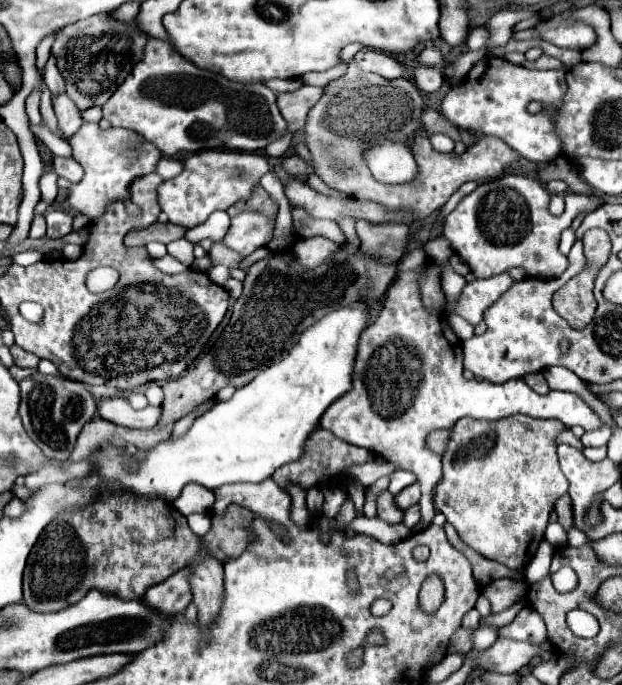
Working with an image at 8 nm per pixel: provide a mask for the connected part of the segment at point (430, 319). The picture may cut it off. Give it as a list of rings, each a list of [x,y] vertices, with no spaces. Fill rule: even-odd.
[[[421,267],[417,271],[411,271],[411,273],[403,273],[389,287],[379,317],[361,333],[359,347],[357,347],[357,359],[355,359],[355,365],[353,365],[353,389],[349,393],[345,393],[341,399],[333,401],[327,407],[327,411],[325,411],[325,415],[321,417],[321,423],[319,423],[323,429],[331,431],[333,435],[343,439],[345,443],[365,447],[365,449],[369,449],[377,455],[387,457],[387,461],[395,463],[399,469],[407,469],[407,471],[413,471],[417,475],[417,479],[423,487],[423,495],[419,501],[421,520],[413,527],[415,533],[429,527],[435,515],[433,489],[441,479],[441,457],[431,453],[425,447],[425,437],[433,429],[449,429],[461,417],[501,419],[501,417],[515,415],[515,413],[527,413],[527,415],[539,417],[539,419],[557,419],[565,427],[581,425],[585,431],[595,429],[595,427],[601,425],[599,417],[589,409],[589,405],[585,405],[581,401],[581,397],[577,397],[573,393],[551,391],[547,395],[537,395],[523,379],[510,379],[501,384],[494,384],[483,379],[465,381],[463,379],[463,365],[461,365],[463,363],[461,361],[463,353],[461,353],[461,347],[457,347],[459,337],[447,325],[445,315],[455,311],[457,315],[467,319],[471,325],[477,325],[483,319],[485,309],[491,307],[511,287],[513,279],[507,273],[501,273],[501,275],[489,277],[489,279],[477,279],[477,281],[463,287],[455,309],[449,303],[445,303],[443,313],[435,315],[435,313],[429,313],[419,299],[417,277],[423,273],[423,269],[425,267]]]

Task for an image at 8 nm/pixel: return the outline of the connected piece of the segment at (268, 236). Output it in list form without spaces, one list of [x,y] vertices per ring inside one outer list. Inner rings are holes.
[[[243,211],[231,217],[231,227],[223,237],[223,243],[241,253],[251,255],[259,247],[267,247],[275,237],[275,221],[257,211]]]

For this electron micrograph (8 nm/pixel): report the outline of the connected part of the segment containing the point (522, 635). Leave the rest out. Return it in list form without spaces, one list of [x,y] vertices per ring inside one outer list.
[[[523,607],[517,617],[499,629],[499,637],[511,637],[515,641],[527,641],[539,645],[545,641],[545,623],[537,611]]]

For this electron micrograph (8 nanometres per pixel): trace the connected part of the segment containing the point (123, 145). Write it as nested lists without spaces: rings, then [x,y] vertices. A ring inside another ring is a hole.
[[[83,123],[83,127],[69,139],[69,145],[73,149],[73,159],[83,167],[85,175],[79,183],[59,179],[59,185],[65,185],[67,189],[69,207],[87,215],[91,221],[97,221],[109,203],[127,201],[131,183],[153,173],[161,159],[161,151],[157,151],[157,147],[153,147],[153,143],[149,143],[141,133],[121,127],[109,127],[103,131],[97,123]]]

